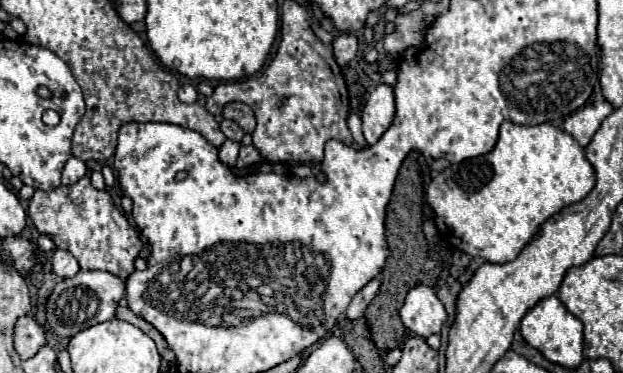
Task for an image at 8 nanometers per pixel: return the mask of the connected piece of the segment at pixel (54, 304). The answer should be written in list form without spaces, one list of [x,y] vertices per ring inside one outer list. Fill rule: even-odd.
[[[79,271],[77,275],[63,279],[55,285],[45,305],[47,323],[57,337],[69,339],[87,327],[113,319],[115,309],[123,299],[123,295],[125,295],[125,283],[117,275],[109,271]]]

